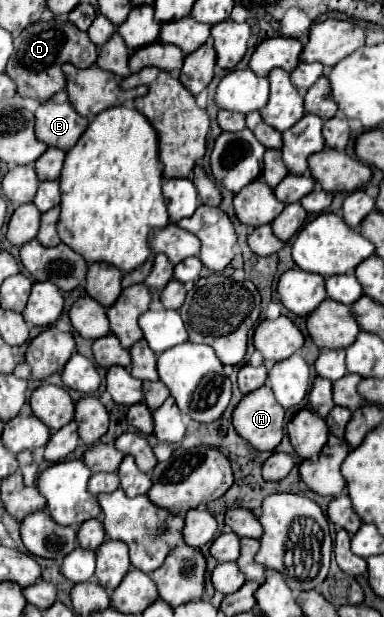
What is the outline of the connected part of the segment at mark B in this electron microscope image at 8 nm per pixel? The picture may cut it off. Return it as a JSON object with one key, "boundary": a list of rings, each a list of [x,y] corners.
{"boundary":[[[42,103],[36,111],[36,137],[48,147],[72,149],[86,131],[88,119],[78,115],[70,103]]]}

